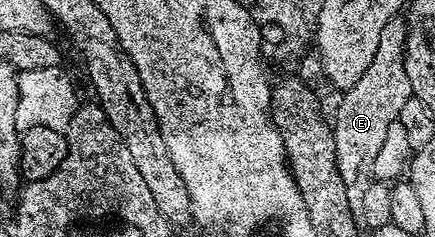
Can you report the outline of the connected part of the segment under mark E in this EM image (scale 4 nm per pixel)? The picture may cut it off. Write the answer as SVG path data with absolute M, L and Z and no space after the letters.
M394 18L387 22L387 26L383 26L383 34L379 34L379 50L375 50L371 66L367 66L363 76L353 86L344 89L342 96L345 97L337 104L337 117L331 120L335 162L353 210L360 209L363 190L367 190L371 182L375 154L379 154L390 128L397 124L397 115L399 110L403 110L403 102L411 98L404 58L406 35L407 24L404 19Z

